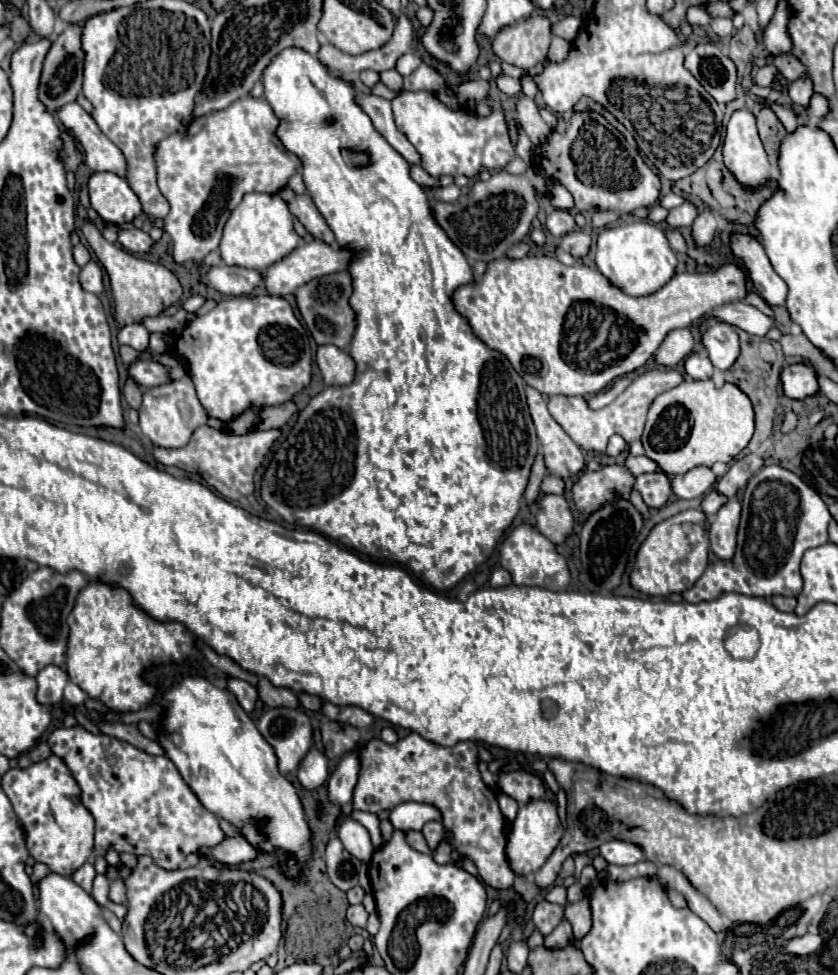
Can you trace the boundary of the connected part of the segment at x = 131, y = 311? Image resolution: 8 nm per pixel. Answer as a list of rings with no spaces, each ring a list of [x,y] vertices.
[[[90,218],[82,220],[82,234],[86,236],[90,248],[94,250],[100,264],[106,268],[110,276],[110,286],[112,286],[112,294],[116,302],[116,322],[120,328],[132,322],[140,322],[144,316],[158,316],[166,306],[176,304],[178,298],[182,296],[180,282],[168,268],[136,258],[134,254],[122,250],[120,246],[110,244]]]

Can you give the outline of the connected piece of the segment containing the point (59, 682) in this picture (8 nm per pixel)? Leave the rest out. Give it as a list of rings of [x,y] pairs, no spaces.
[[[50,664],[36,674],[36,682],[38,682],[38,702],[60,704],[64,686],[68,682],[68,674],[60,666]]]

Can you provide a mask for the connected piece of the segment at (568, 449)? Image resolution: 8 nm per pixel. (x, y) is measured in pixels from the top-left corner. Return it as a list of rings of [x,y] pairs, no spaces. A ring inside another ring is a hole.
[[[526,386],[526,398],[528,398],[530,414],[536,426],[536,434],[540,440],[540,452],[544,454],[548,472],[560,478],[576,478],[584,470],[582,450],[550,416],[548,406],[538,390],[534,390],[532,386]]]

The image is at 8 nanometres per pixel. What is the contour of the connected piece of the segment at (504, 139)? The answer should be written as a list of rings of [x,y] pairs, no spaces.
[[[404,90],[392,100],[392,110],[398,130],[406,134],[406,138],[416,146],[422,156],[422,168],[434,178],[440,178],[444,174],[464,174],[472,178],[482,168],[494,172],[506,168],[506,164],[516,158],[516,150],[510,142],[508,122],[502,108],[492,106],[488,116],[478,116],[476,112],[462,108],[452,110],[450,106],[440,102],[434,92]]]

